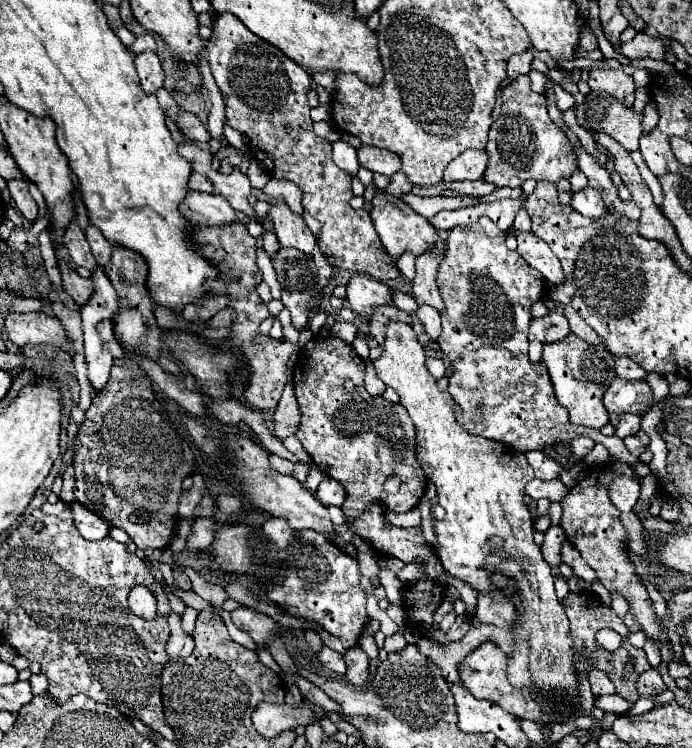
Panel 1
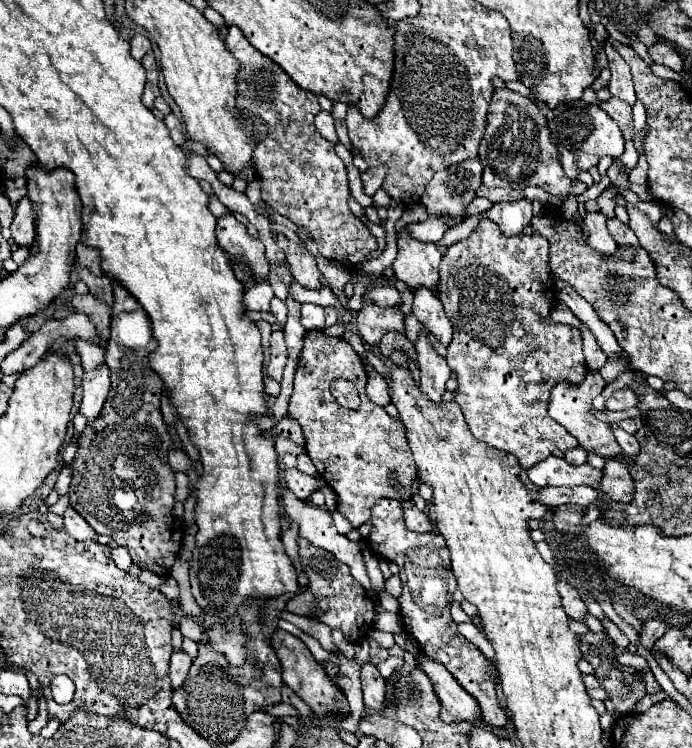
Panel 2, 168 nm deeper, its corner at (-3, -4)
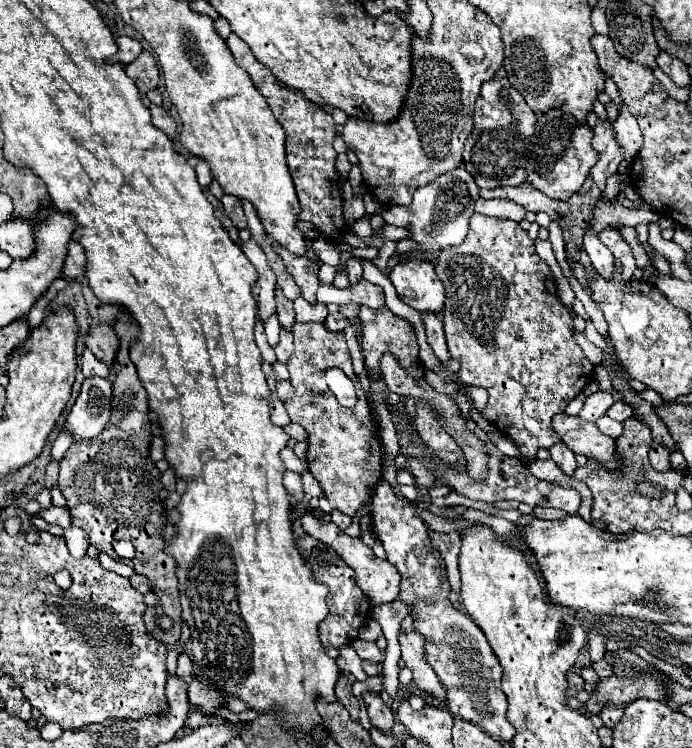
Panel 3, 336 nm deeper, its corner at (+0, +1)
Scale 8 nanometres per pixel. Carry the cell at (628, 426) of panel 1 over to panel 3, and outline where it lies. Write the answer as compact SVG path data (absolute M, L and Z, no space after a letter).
M615 402L609 410L607 410L607 416L617 420L617 422L625 422L629 416L633 416L633 408L629 408L625 402Z

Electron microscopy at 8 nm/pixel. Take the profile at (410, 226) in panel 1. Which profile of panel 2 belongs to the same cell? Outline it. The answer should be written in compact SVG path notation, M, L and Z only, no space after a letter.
M408 229L398 233L398 257L392 269L394 277L404 281L412 291L420 287L436 291L440 259L442 255L434 243L424 245L408 237Z

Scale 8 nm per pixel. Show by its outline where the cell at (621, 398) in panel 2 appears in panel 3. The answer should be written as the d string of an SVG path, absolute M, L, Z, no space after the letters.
M599 390L599 392L591 394L591 396L587 396L585 406L583 406L583 410L579 412L579 418L587 420L587 422L595 422L597 418L605 416L605 412L607 412L613 404L615 404L613 394Z

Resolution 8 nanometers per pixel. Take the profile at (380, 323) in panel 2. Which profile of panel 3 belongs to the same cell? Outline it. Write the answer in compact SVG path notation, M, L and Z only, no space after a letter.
M361 306L359 312L359 320L363 326L363 336L361 336L361 348L363 348L363 356L365 356L365 364L369 368L369 372L373 376L379 376L379 360L383 356L383 352L393 352L399 358L399 364L409 372L409 376L413 378L423 378L423 364L419 360L419 344L417 344L417 336L413 332L413 328L407 324L407 320L395 316L387 306L373 310L373 308L365 308Z

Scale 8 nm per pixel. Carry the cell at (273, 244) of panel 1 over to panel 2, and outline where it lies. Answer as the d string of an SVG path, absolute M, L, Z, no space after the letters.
M280 265L280 267L272 267L270 269L270 277L268 277L272 289L274 289L274 297L278 299L286 299L288 297L288 285L292 281L292 275L288 271L288 265Z

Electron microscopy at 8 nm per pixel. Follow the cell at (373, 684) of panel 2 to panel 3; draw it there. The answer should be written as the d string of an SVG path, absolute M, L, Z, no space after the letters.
M373 690L369 692L363 692L363 700L367 704L367 710L369 710L369 716L373 720L373 726L379 728L381 732L391 732L395 720L393 720L393 712L391 708L381 700L381 696Z

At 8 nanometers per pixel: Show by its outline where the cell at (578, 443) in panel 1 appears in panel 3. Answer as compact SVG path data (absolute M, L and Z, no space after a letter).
M559 442L559 444L555 444L553 448L549 448L549 452L551 452L551 458L553 458L553 462L567 474L567 476L571 476L573 474L573 470L577 468L577 462L575 462L575 454L563 444L563 442Z

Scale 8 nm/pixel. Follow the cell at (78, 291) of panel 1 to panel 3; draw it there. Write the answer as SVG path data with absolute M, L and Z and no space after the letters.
M101 322L99 326L91 326L85 336L85 346L105 364L113 364L115 352L117 352L117 334L113 326L107 322Z

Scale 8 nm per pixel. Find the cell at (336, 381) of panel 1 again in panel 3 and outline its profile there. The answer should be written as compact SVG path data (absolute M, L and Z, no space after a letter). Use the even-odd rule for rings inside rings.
M295 322L293 336L295 352L289 358L287 368L291 374L291 384L295 386L295 396L285 402L287 414L291 416L291 422L301 424L309 434L307 464L311 474L319 480L323 494L335 510L341 510L347 516L355 516L359 508L369 504L373 488L383 476L385 452L379 434L373 428L373 410L365 398L357 374L353 372L343 332L331 332L325 328L325 324ZM331 366L341 368L353 380L359 398L355 408L339 406L331 390L323 386L323 382L319 382L319 376L323 376L323 372Z

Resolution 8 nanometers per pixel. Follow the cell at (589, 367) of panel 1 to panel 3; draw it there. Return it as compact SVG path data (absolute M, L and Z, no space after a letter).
M561 412L553 418L553 428L575 454L585 454L587 458L601 462L609 470L619 468L619 462L613 456L615 440L601 434L595 422L585 422L579 416Z

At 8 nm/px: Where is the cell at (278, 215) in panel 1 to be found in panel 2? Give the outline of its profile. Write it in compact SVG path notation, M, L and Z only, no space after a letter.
M284 235L276 237L278 247L286 253L286 261L290 265L290 273L292 277L304 285L306 289L320 289L320 271L316 267L316 259L314 255L302 247L302 245L294 245L292 241L288 241Z

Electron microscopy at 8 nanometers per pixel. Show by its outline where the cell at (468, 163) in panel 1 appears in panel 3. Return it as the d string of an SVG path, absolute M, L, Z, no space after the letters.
M455 168L453 172L445 172L433 180L433 184L417 188L413 202L409 206L389 206L383 208L381 216L387 224L409 228L413 240L421 244L421 250L443 250L447 246L461 244L469 230L469 218L473 214L475 200L479 198L479 188L473 176L463 168Z

